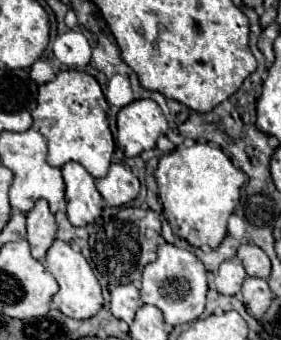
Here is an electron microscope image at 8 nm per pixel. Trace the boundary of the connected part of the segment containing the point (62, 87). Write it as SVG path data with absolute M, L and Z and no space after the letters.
M65 70L59 72L53 82L39 86L37 108L31 112L31 116L35 124L39 124L39 132L49 142L47 162L51 166L61 168L63 164L73 160L85 166L85 170L91 176L95 178L105 176L115 150L113 134L107 122L107 110L109 104L101 92L99 82L87 72Z

